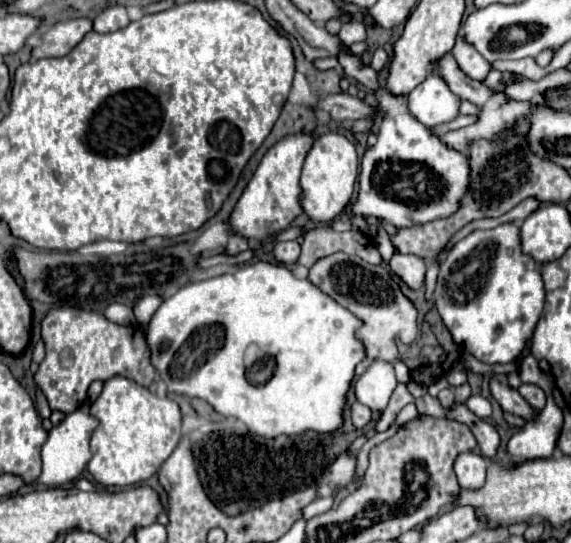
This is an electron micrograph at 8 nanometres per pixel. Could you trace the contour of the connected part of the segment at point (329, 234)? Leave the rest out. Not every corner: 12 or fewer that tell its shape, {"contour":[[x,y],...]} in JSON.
{"contour":[[319,226],[305,234],[297,262],[311,268],[335,252],[381,264],[371,238]]}

